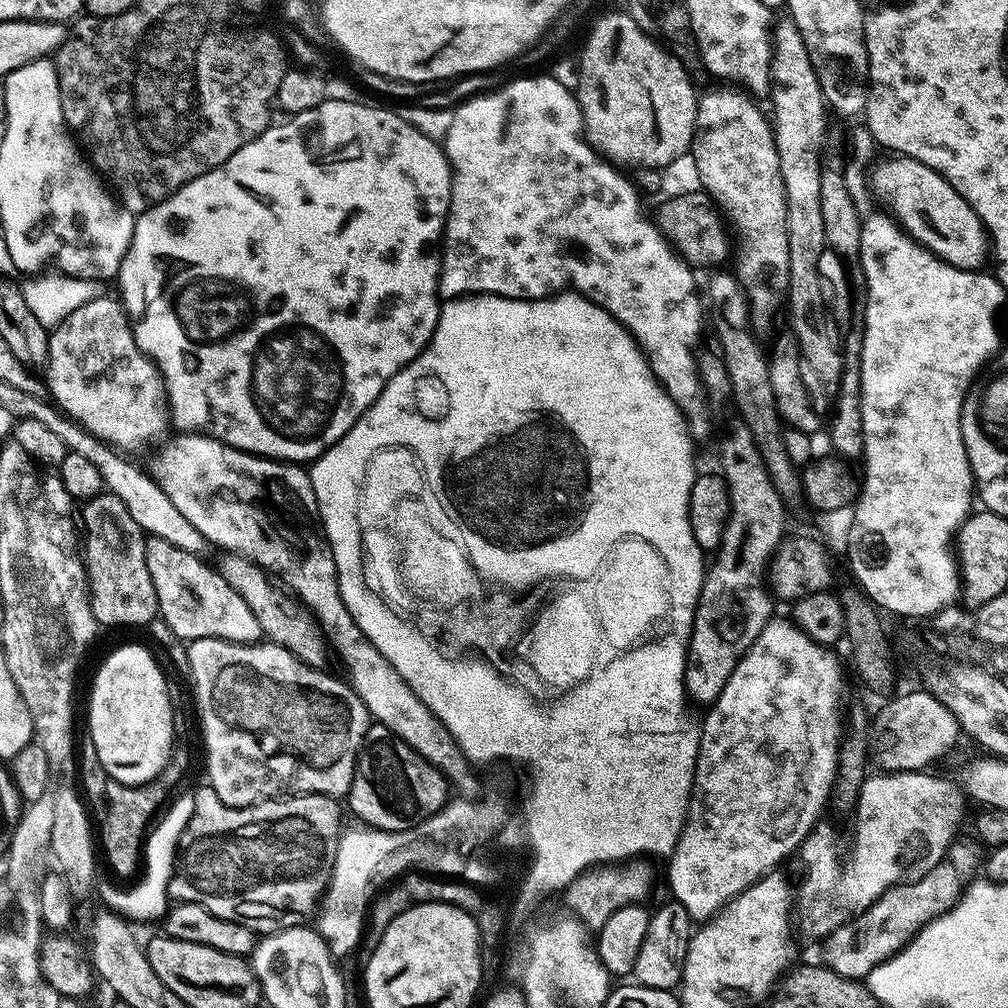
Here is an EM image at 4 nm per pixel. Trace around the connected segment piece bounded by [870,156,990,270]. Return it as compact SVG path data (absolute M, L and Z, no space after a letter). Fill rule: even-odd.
M901 156L888 159L892 160L873 169L870 182L877 195L880 193L889 198L893 208L891 211L900 226L910 236L918 237L929 251L950 266L965 270L983 269L984 263L990 260L990 237L966 198L962 198L954 186L924 163ZM923 217L928 220L934 232L919 233Z

